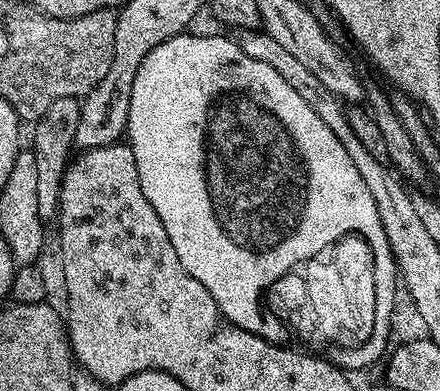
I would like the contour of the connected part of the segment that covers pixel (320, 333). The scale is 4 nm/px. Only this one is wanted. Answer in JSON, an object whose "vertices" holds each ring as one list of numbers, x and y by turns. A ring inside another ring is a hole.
{"vertices":[[183,32,175,38,164,40,156,48,152,48,152,52,148,52,148,56,144,56,144,64,140,64,140,72,136,72,136,84,132,84,130,115,126,125,128,144,136,156,136,172,140,176,140,188,144,188,144,196,148,196,148,204,152,204,152,208,156,208,156,216,160,216,160,224,164,224,164,232,168,232,168,240,172,240,172,248,176,248,176,256,180,256,180,264,189,274,196,276,196,280,200,280,200,284,204,284,204,288,208,288,212,300,216,300,220,312,232,325,244,328,244,332,252,332,269,342,282,344,287,341,286,337,288,337,286,326,278,318,272,316,269,310,259,312,258,289,266,282,270,282,272,276,283,277,285,273,289,272,291,263,295,263,298,266,297,278,290,282,300,286,297,288,302,302,299,327,303,329,305,340,308,342,334,342,338,346,346,346,332,355,332,361,334,365,342,367,347,372,355,372,354,370,362,370,365,366,372,365,388,350,386,341,390,338,390,317,394,314,394,293,400,290,400,279,398,266,394,262,388,240,382,236,380,216,376,212,376,200,372,200,372,192,368,192,368,184,364,184,356,164,352,164,352,156,348,156,348,152,344,152,344,144,340,144,336,132,332,132,332,128,328,128,328,124,324,124,324,120,320,120,320,116,316,116,316,112,310,107,308,100,302,99,297,94,296,88,292,88,292,84,288,84,288,80,284,80,284,76,280,76,280,72,276,72,276,68,268,68,268,64,260,64,260,60,252,60,252,56,248,56,248,52,241,50,233,37,205,38,202,34,190,33],[348,228,362,229,362,234,370,237,372,258,374,258,374,253,378,253,378,284,376,284,376,282,372,282,372,258,370,258,370,250,366,248,368,242,364,246,356,248,362,252,362,258,364,258,364,300,372,298,372,286,374,286,374,294,378,296,378,330,376,336,368,336,366,342,362,342,362,332,356,326,356,322,348,310,348,304,342,304,338,300,338,298,350,298,346,292,346,282,336,274,336,270,328,268,326,262,322,262,321,246,325,242,338,240,339,235,343,235],[330,304,340,304,340,314,336,312,334,316,332,314,320,316,320,312,316,312,320,308,324,312,326,308,330,308]]}

